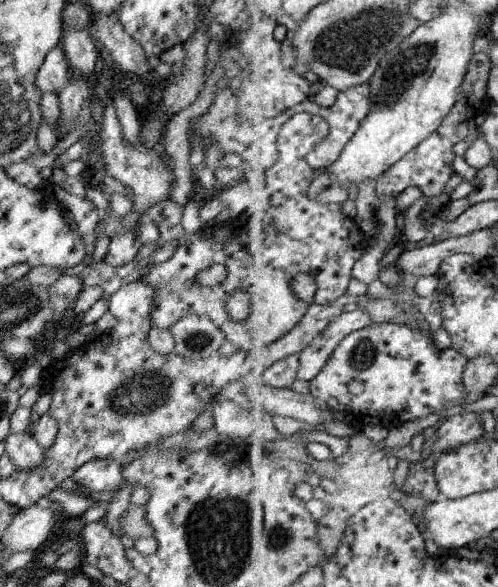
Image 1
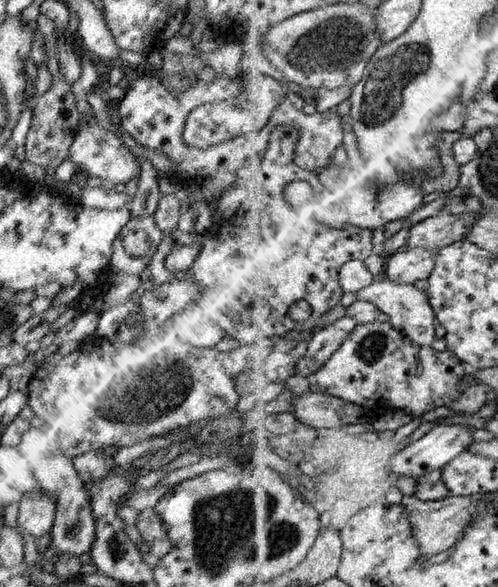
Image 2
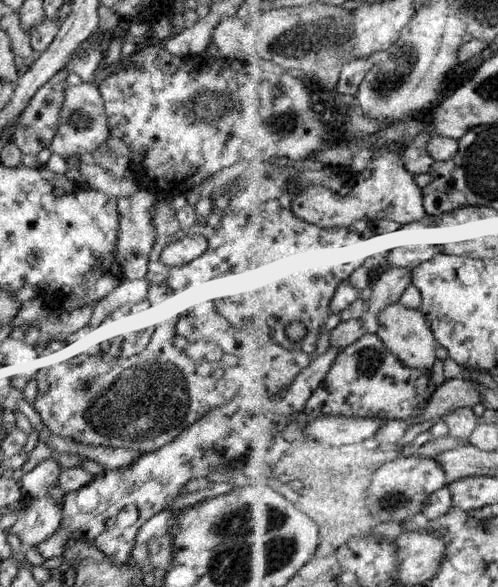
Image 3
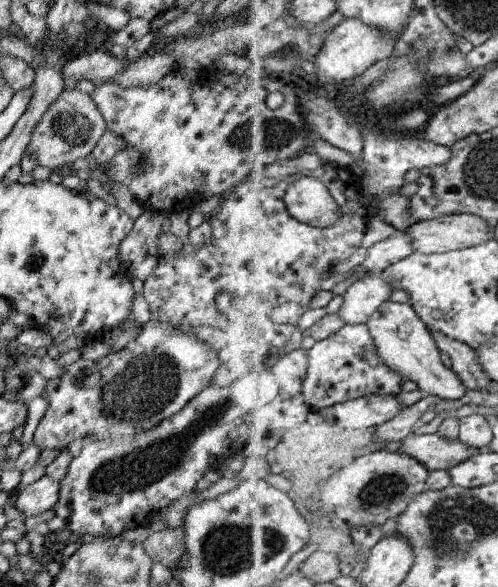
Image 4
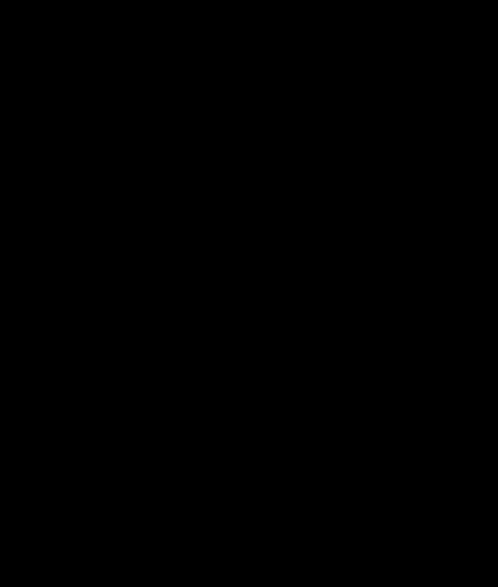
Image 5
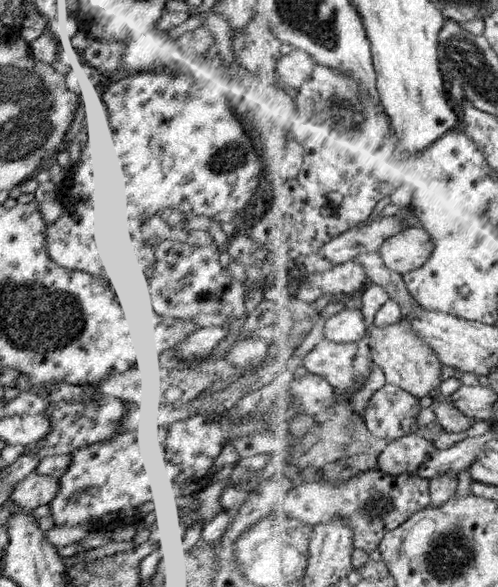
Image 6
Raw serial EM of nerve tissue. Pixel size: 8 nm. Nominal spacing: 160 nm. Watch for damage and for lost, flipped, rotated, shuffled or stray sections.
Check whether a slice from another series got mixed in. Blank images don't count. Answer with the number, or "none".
none

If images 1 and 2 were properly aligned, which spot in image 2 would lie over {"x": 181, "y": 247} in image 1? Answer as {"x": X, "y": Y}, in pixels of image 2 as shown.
{"x": 177, "y": 250}

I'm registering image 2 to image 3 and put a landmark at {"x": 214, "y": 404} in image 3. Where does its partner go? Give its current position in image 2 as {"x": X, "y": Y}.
{"x": 215, "y": 387}

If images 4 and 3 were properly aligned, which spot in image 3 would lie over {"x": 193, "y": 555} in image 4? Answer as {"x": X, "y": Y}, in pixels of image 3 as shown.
{"x": 196, "y": 568}

